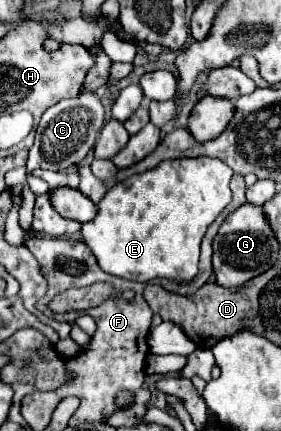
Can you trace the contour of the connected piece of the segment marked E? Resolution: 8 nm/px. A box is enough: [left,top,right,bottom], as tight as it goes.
[82,158,232,284]

